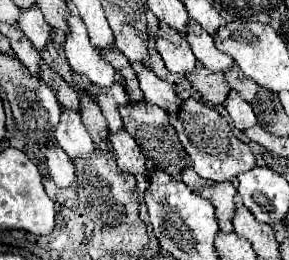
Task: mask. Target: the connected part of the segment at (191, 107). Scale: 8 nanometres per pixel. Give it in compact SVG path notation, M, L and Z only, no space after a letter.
M195 98L181 102L181 110L179 110L177 120L173 120L173 126L179 134L181 144L185 146L185 152L193 160L195 172L201 178L215 180L215 182L235 180L237 174L255 166L255 154L251 152L251 148L245 142L241 142L235 136L231 124L215 108L209 108L207 104L199 102Z

